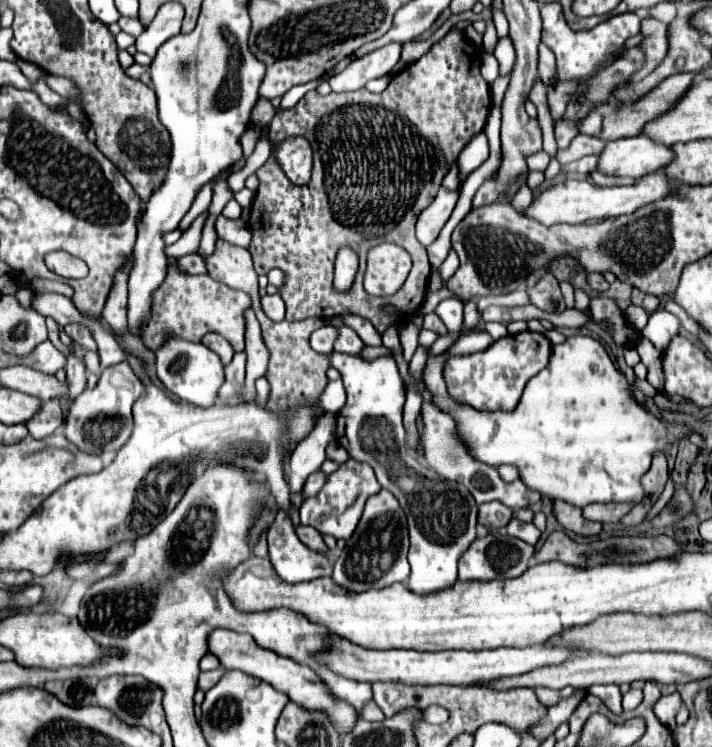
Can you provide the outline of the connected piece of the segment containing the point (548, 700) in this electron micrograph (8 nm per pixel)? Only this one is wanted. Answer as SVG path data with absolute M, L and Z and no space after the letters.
M546 687L536 689L536 695L538 695L540 701L542 701L544 705L548 705L548 707L556 705L556 703L562 699L562 693L560 693L560 691L550 691L550 689L546 689Z

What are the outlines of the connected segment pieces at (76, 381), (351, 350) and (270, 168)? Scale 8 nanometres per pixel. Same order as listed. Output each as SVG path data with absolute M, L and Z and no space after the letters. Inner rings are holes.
M72 353L68 355L66 381L68 381L68 397L70 399L76 399L86 389L86 367L84 367L84 361L76 359Z
M328 319L328 325L334 325L340 329L340 335L334 343L334 351L346 353L350 355L358 355L366 345L362 343L362 339L356 335L356 331L352 331L350 327L346 327L342 321L338 319Z
M450 31L440 39L426 55L408 65L404 71L392 77L390 87L382 93L370 93L368 89L358 89L350 93L328 93L326 97L316 91L308 91L294 107L280 109L270 123L270 137L274 143L282 141L288 135L302 135L312 143L314 149L314 169L312 181L306 187L296 187L288 181L284 171L276 165L274 159L268 159L258 171L260 187L251 206L248 221L252 241L250 255L254 259L254 269L258 275L268 273L274 267L280 267L288 279L280 289L280 295L286 303L286 319L300 321L306 317L336 317L344 313L356 313L376 327L378 333L384 333L392 321L408 319L414 311L420 309L426 285L430 277L430 261L426 249L414 235L414 225L422 209L426 209L436 197L442 179L446 177L460 149L468 143L472 133L484 129L488 111L490 111L490 91L488 83L480 75L480 51L464 39L460 31ZM384 241L404 247L412 257L412 271L402 289L390 297L368 295L362 287L362 273L358 269L352 287L346 293L334 291L334 259L340 247L352 247L364 263L366 247L380 245ZM394 305L398 309L396 317L388 317L382 307Z

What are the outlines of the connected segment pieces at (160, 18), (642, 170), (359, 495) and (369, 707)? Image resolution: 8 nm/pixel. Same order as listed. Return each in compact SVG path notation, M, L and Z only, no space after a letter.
M176 1L164 3L158 9L156 17L152 19L150 27L144 29L144 33L136 39L136 43L134 43L136 49L140 53L154 57L162 43L166 43L168 39L172 39L174 35L180 33L182 19L184 19L184 7L180 3L176 3Z
M638 135L610 141L598 155L598 171L604 175L640 179L666 167L668 159L672 159L670 147L652 143L648 137Z
M348 459L334 473L328 475L324 489L320 489L314 497L308 497L302 503L300 523L314 527L322 535L332 535L337 540L350 539L360 521L364 501L378 491L380 491L380 483L376 481L372 467L368 463L358 463L354 459Z
M374 701L364 703L364 707L362 707L362 709L364 709L364 711L362 711L362 717L364 717L364 719L368 719L368 721L384 719L384 713L380 713L380 709L378 709L378 705L376 705Z

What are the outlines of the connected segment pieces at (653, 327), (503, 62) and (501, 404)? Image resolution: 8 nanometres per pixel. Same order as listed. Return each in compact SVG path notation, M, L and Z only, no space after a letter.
M660 307L648 319L648 325L642 329L642 335L646 339L650 339L654 345L658 345L658 349L666 349L670 339L678 335L678 325L680 325L680 321L672 313L668 313Z
M500 37L500 39L498 39L494 57L496 57L498 63L500 63L500 75L502 75L502 77L510 75L514 63L516 63L516 53L514 53L514 45L512 45L512 39L510 39L510 37Z
M524 331L518 335L506 335L484 351L448 357L442 377L448 385L448 393L460 403L466 403L480 411L512 411L520 401L524 385L530 377L546 367L548 357L550 341L540 333Z

